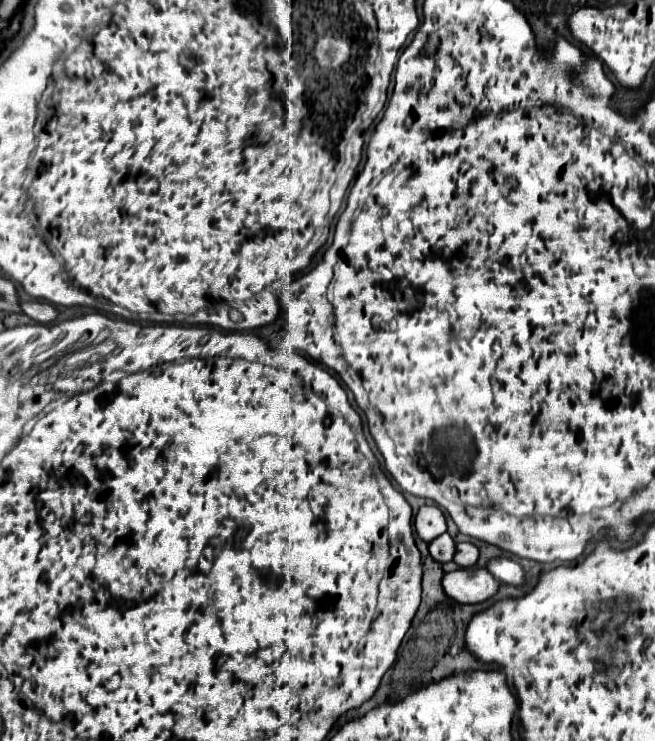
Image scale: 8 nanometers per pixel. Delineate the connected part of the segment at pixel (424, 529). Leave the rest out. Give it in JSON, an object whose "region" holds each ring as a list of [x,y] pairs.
{"region":[[[421,506],[415,516],[415,530],[421,540],[425,540],[425,542],[435,540],[443,532],[447,532],[443,512],[435,506]]]}

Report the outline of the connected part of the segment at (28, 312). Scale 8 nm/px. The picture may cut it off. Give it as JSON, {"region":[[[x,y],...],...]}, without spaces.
{"region":[[[21,302],[21,312],[35,322],[53,322],[57,318],[57,310],[41,302]]]}

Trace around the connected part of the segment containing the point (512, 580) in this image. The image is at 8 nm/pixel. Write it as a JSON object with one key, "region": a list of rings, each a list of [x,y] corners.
{"region":[[[505,556],[491,558],[485,568],[489,570],[489,574],[493,574],[501,582],[507,582],[507,584],[513,584],[513,586],[523,582],[523,568],[517,562],[505,558]]]}

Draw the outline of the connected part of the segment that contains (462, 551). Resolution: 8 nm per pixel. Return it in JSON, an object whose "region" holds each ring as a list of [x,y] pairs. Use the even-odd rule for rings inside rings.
{"region":[[[459,542],[459,544],[455,546],[455,556],[453,556],[453,560],[455,560],[457,566],[461,566],[461,568],[471,568],[471,566],[477,562],[477,558],[479,558],[479,550],[477,550],[471,542]]]}

